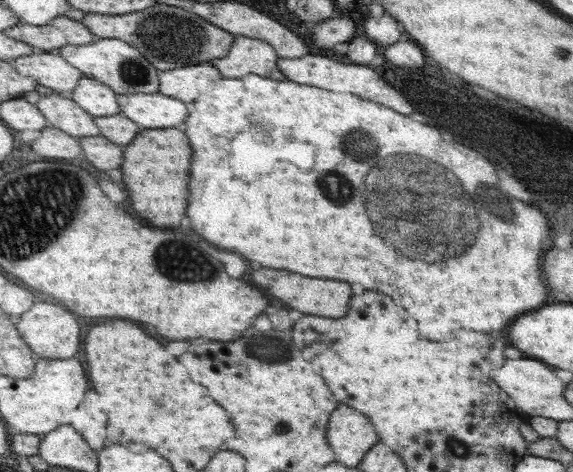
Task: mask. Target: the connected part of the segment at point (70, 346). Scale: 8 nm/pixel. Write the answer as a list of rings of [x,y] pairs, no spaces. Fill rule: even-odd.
[[[35,302],[31,310],[23,313],[19,319],[17,327],[25,343],[36,352],[41,359],[49,358],[73,358],[79,352],[81,340],[79,340],[79,318],[71,314],[69,310],[63,310],[61,306],[55,304],[45,304],[45,302]]]

